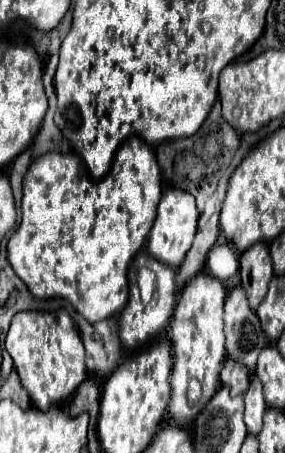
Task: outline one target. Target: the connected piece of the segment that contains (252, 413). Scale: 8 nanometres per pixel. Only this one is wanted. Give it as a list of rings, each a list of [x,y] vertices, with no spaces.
[[[257,375],[251,377],[251,385],[245,393],[245,423],[247,431],[257,435],[263,425],[263,415],[265,415],[265,397],[263,397],[263,385]]]

